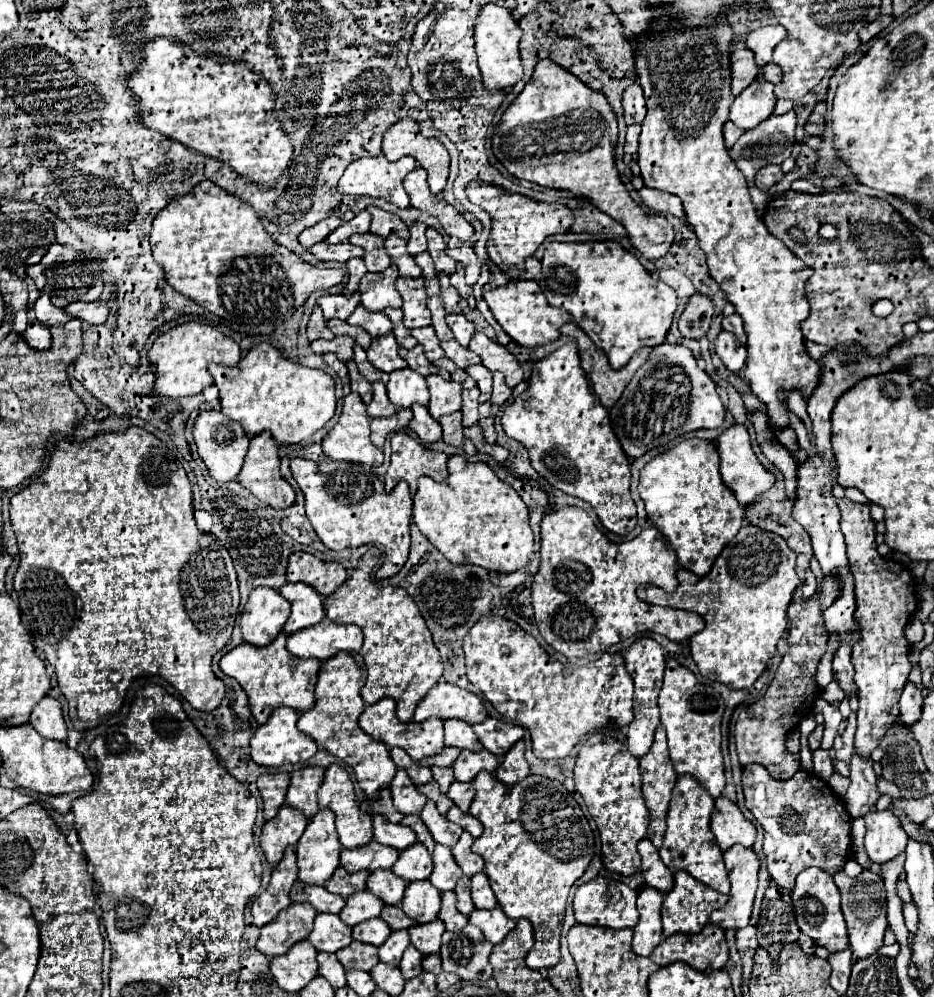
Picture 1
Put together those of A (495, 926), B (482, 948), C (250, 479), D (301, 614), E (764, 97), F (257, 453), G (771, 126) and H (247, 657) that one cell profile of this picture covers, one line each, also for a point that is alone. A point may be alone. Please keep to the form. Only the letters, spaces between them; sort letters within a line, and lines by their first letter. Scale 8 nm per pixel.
A
B
C F
D
E
G
H

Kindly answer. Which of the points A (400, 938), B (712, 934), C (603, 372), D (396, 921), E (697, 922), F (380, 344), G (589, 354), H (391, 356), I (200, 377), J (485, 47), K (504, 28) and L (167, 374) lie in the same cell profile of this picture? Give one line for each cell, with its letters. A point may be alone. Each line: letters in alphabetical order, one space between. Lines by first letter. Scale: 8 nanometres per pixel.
A
B
C G
D
E
F H
I L
J K

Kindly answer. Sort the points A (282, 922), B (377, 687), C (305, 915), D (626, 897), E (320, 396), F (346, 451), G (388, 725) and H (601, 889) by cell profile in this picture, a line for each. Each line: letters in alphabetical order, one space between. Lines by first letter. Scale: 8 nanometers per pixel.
A C
B
D H
E
F
G

